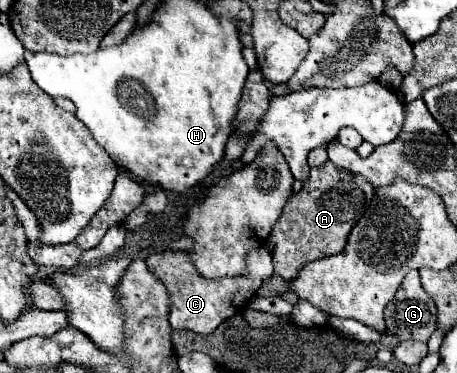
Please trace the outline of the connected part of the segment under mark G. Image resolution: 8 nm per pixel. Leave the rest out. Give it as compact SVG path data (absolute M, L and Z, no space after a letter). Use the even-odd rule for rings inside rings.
M410 270L394 300L384 308L386 330L400 340L428 342L436 330L436 304L420 284L418 270Z

